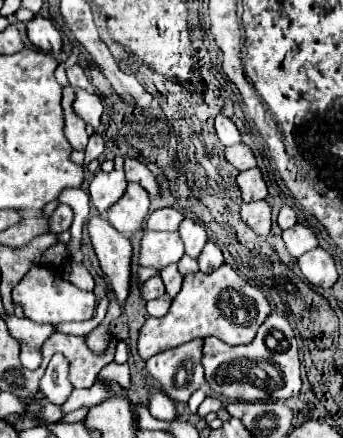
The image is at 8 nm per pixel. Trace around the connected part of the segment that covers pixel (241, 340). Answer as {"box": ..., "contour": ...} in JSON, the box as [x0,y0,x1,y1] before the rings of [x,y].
{"box":[138,264,272,360],"contour":[[[222,264],[210,272],[190,272],[184,276],[182,290],[172,298],[172,306],[162,318],[148,318],[138,338],[138,354],[148,360],[156,352],[176,348],[194,338],[216,336],[228,344],[248,344],[256,336],[256,328],[272,312],[266,296],[248,284],[230,264]]]}

